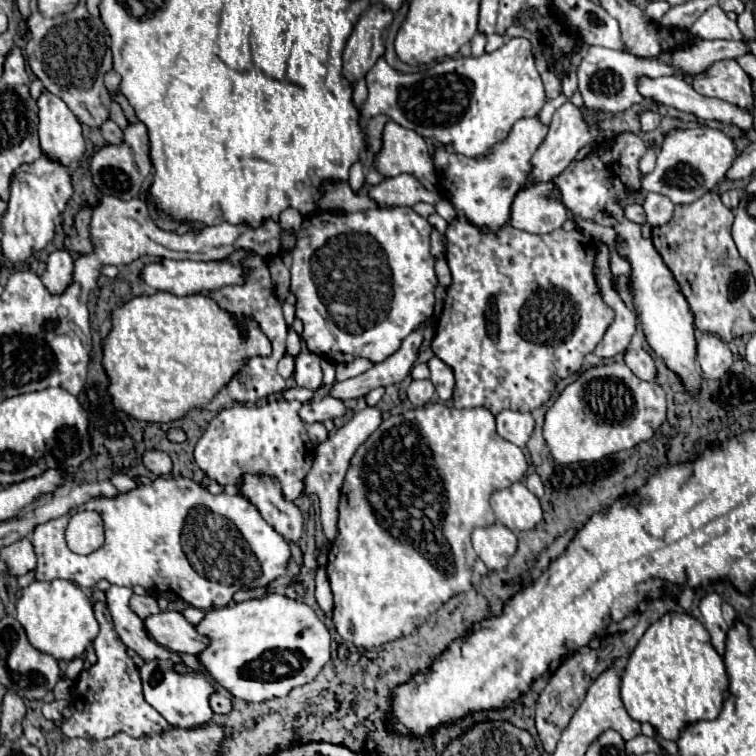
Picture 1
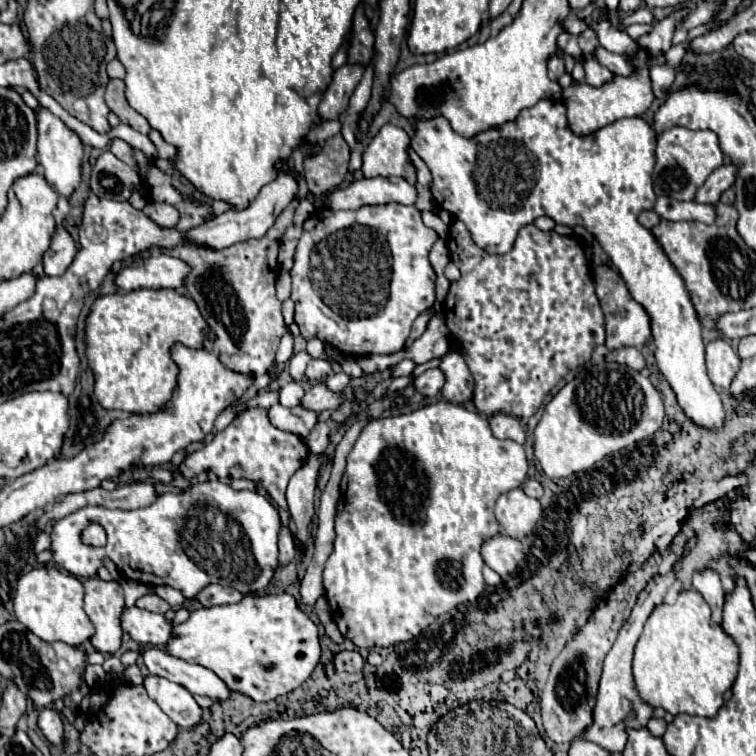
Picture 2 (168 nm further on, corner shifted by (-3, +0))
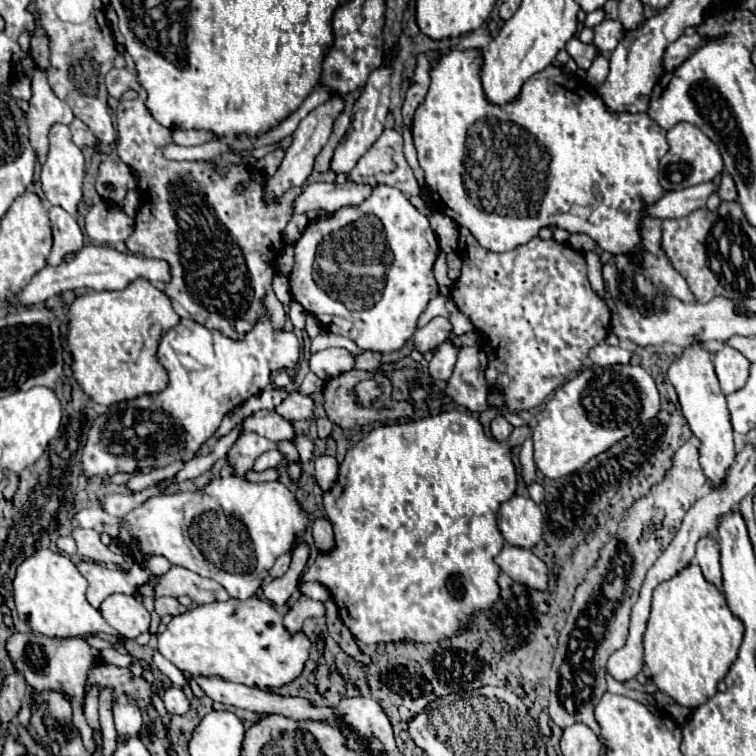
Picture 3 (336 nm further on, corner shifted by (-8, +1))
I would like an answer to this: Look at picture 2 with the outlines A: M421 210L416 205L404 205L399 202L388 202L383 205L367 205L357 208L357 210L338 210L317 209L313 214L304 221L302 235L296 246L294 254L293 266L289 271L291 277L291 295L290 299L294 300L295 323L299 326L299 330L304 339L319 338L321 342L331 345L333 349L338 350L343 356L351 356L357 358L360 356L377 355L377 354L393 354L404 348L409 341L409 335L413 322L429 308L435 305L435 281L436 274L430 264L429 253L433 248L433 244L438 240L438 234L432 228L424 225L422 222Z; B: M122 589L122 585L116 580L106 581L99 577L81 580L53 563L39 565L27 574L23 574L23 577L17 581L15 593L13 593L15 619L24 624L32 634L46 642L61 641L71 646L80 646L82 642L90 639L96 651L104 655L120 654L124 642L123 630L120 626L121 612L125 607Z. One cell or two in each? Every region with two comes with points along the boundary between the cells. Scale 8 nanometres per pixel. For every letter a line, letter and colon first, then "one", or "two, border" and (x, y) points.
A: one
B: two, border (82, 580), (82, 606), (94, 628), (92, 635), (88, 638)

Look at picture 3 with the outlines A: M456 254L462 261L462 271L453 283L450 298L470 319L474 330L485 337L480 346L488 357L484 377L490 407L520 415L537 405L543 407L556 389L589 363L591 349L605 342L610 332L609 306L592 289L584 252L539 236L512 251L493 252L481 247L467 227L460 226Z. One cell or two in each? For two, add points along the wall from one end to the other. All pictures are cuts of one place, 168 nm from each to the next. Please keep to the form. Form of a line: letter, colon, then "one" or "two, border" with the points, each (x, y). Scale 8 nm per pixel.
A: one

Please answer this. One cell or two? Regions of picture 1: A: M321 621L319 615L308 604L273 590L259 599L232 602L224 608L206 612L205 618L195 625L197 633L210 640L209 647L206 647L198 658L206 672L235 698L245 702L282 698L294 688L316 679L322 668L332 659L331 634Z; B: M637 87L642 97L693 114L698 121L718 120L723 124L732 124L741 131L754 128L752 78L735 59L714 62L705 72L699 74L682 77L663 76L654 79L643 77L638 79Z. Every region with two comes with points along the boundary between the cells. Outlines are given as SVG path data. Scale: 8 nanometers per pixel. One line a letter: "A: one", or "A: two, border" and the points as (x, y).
A: one
B: two, border (681, 78), (702, 95), (719, 97), (751, 110)

